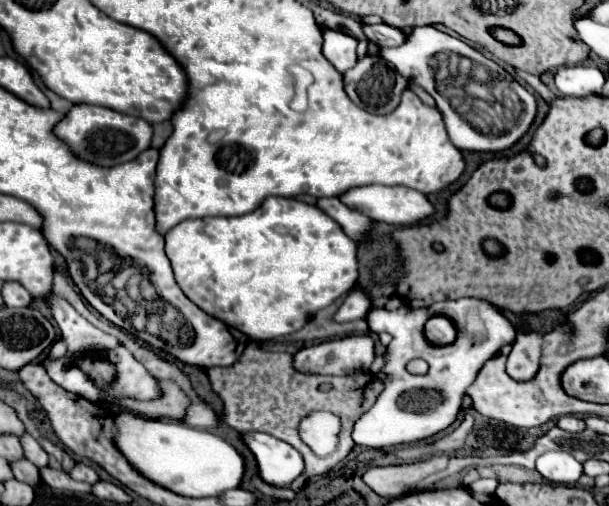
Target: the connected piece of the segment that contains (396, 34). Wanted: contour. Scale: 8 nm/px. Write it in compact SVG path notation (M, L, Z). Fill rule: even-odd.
M362 23L362 31L368 37L368 41L376 43L378 47L396 47L406 41L406 35L400 29L394 29L386 23L382 23L382 25Z

